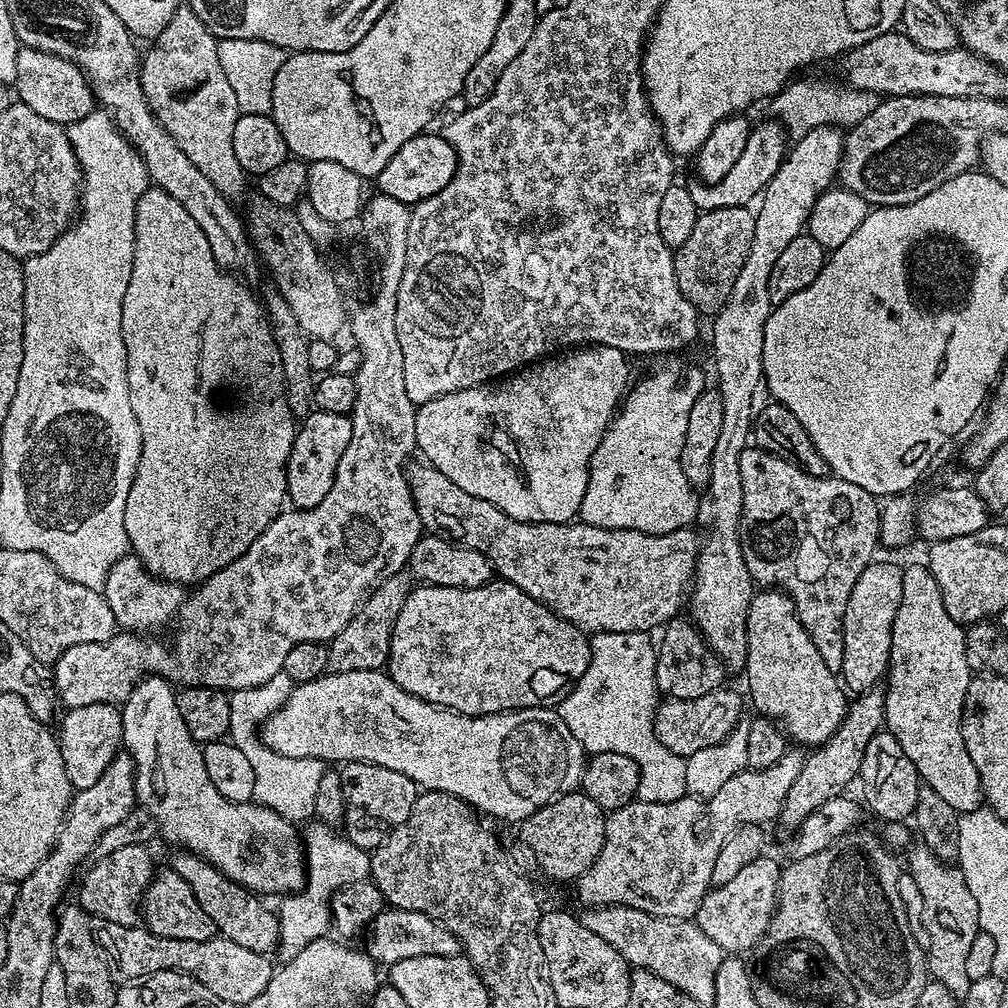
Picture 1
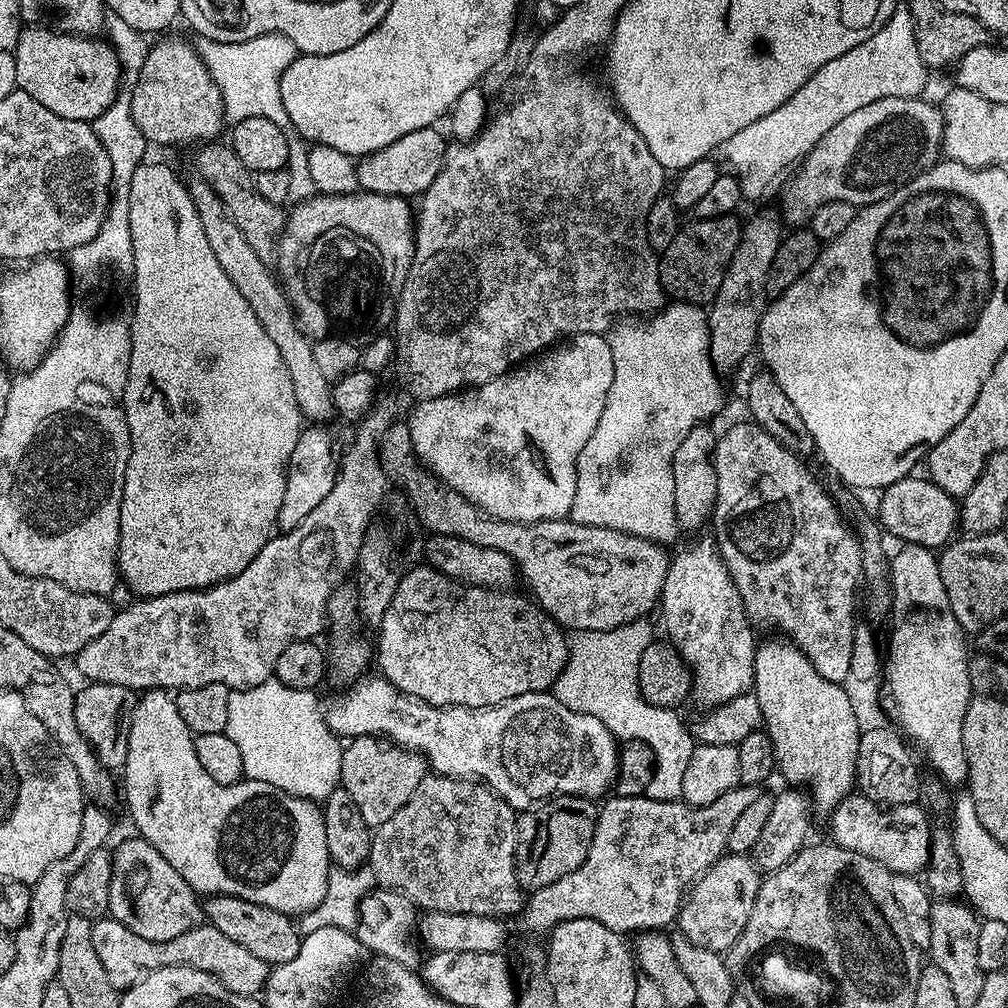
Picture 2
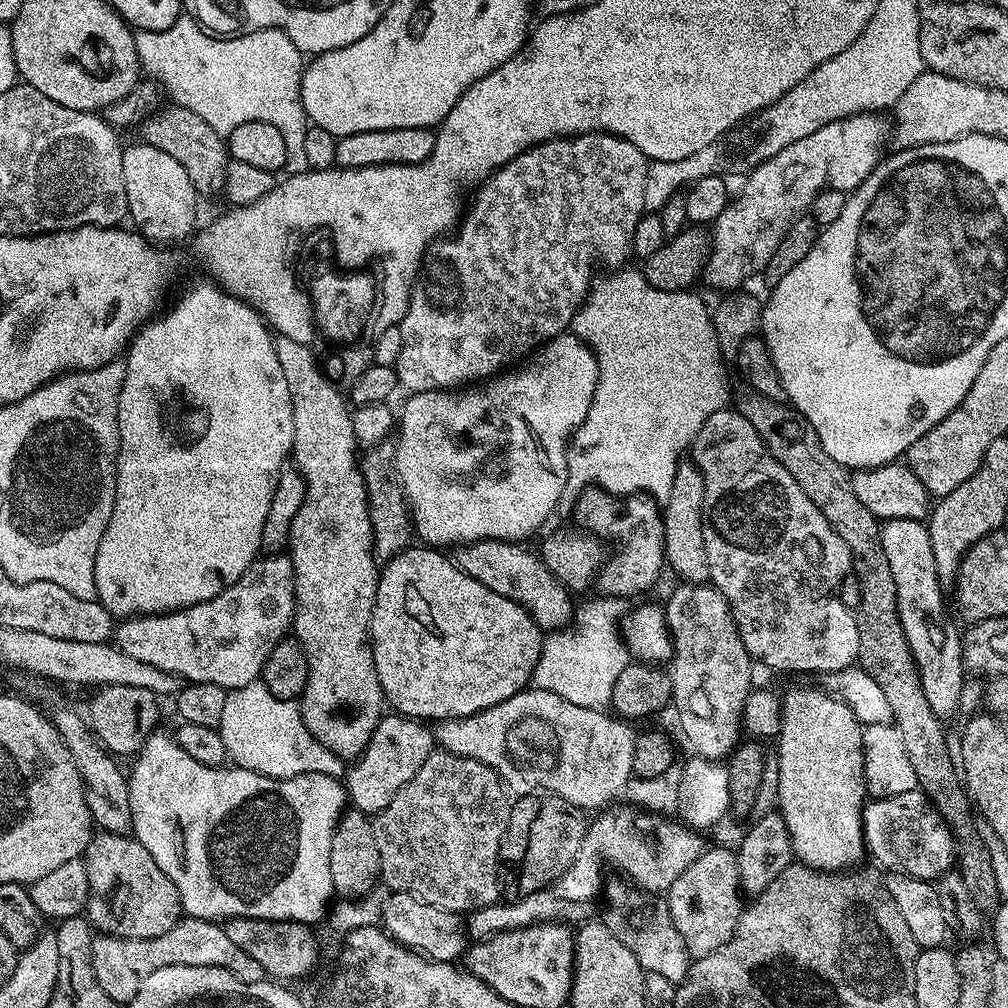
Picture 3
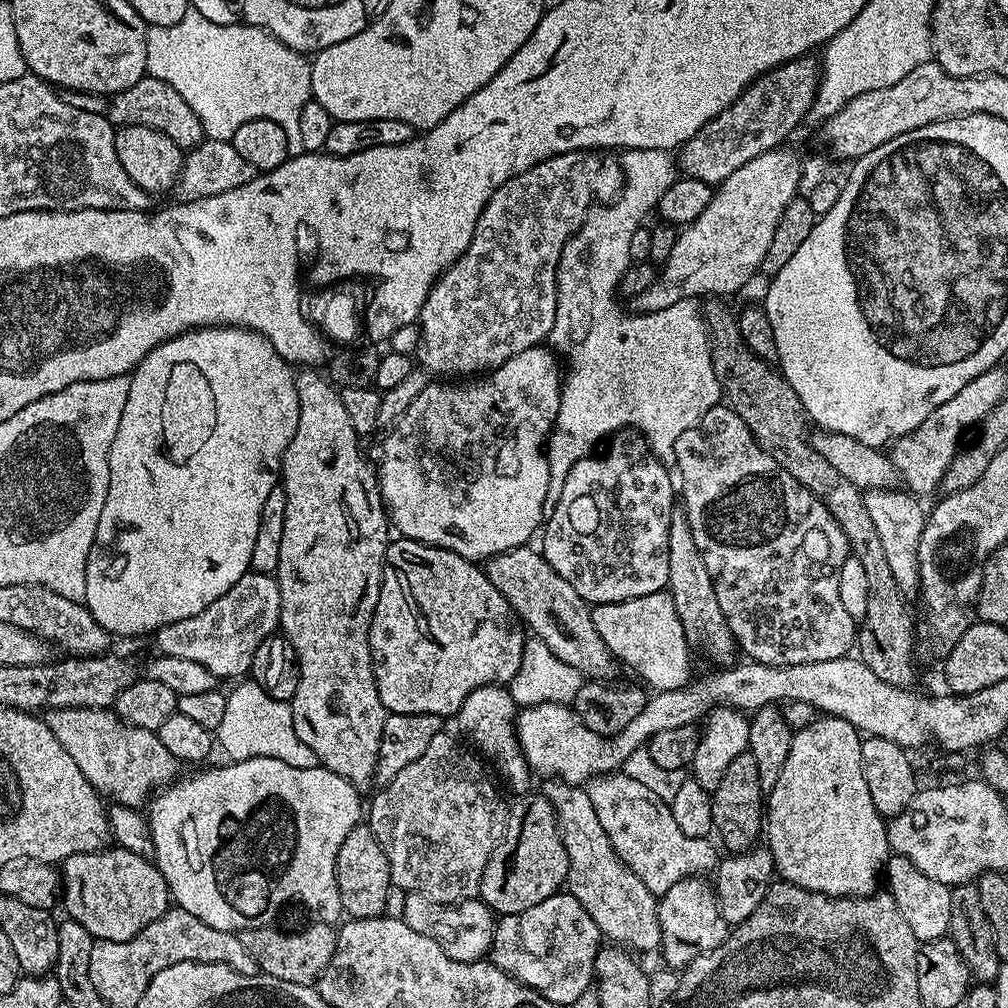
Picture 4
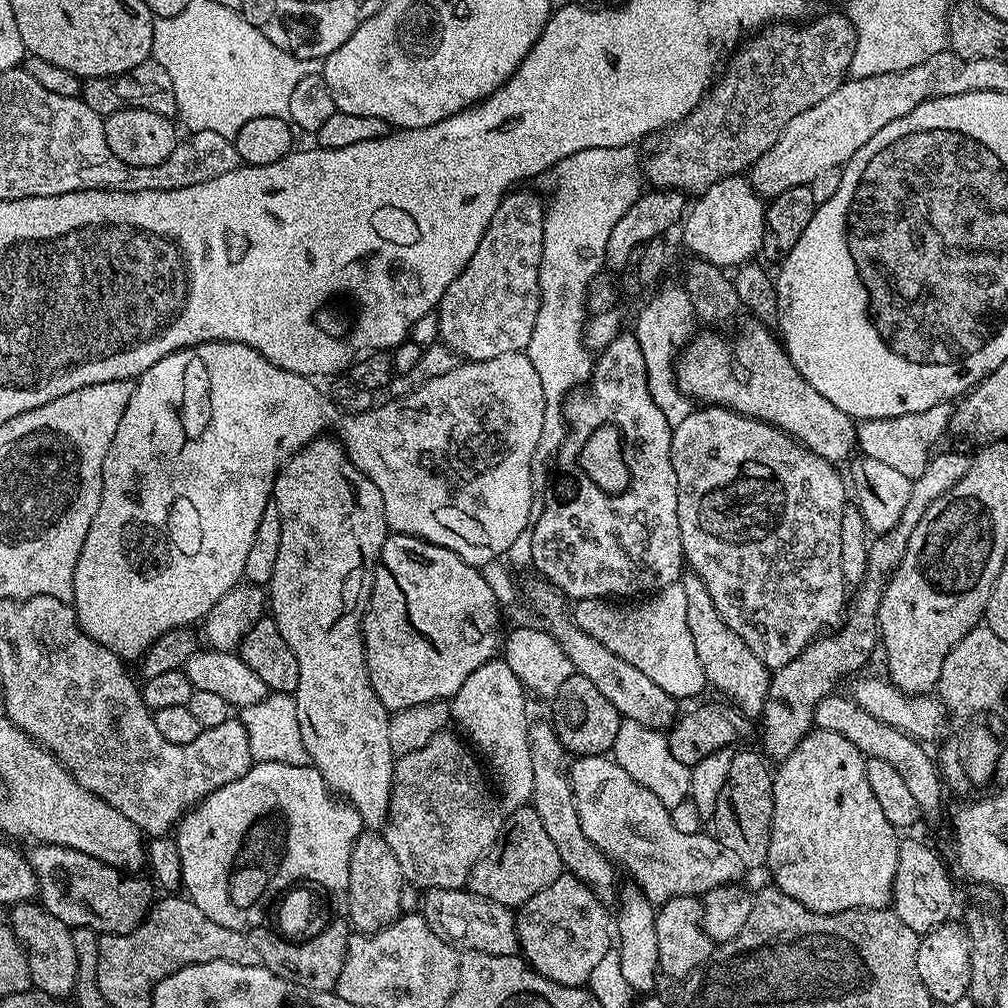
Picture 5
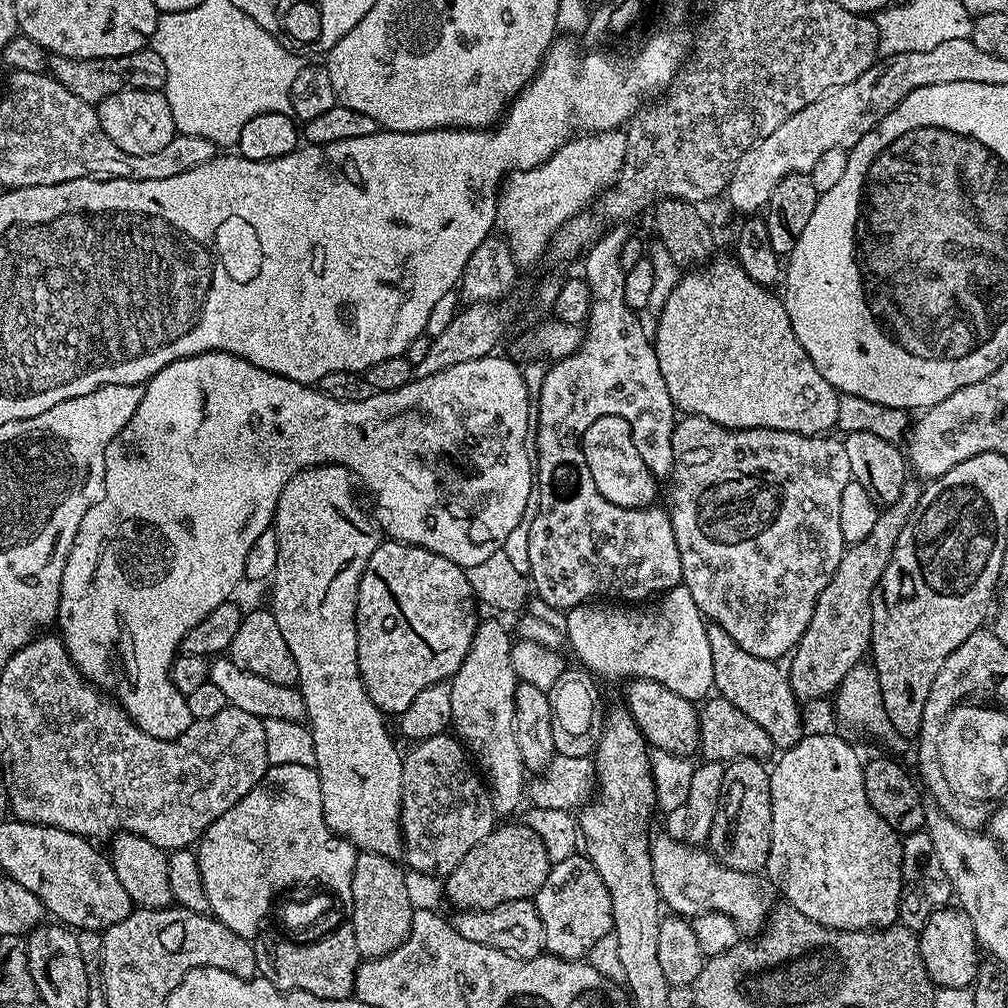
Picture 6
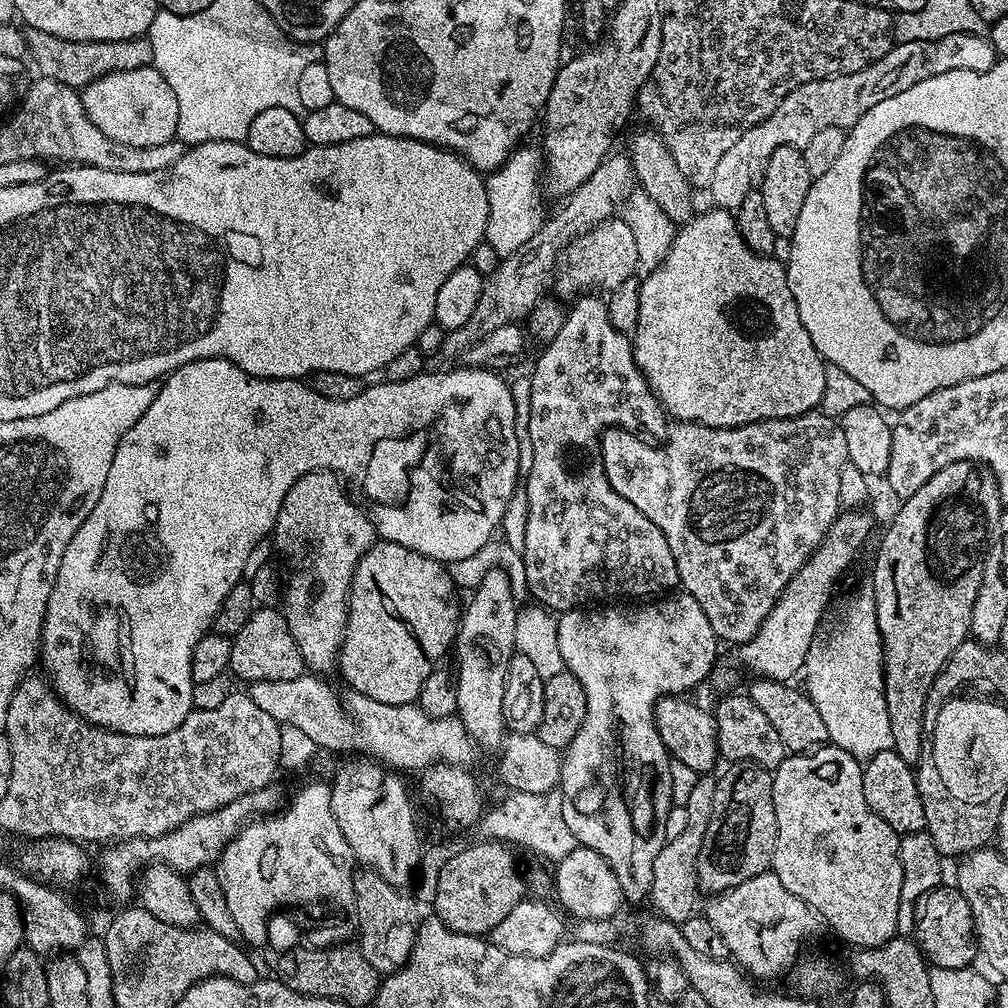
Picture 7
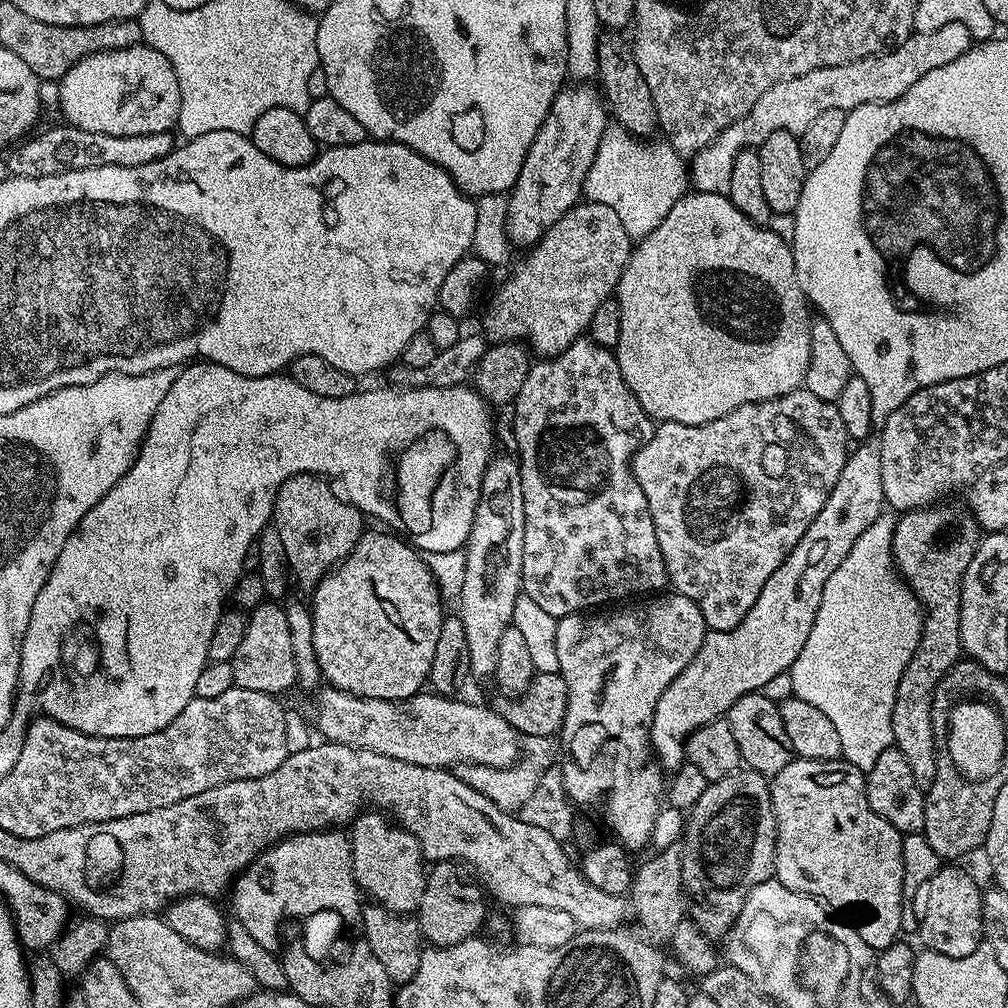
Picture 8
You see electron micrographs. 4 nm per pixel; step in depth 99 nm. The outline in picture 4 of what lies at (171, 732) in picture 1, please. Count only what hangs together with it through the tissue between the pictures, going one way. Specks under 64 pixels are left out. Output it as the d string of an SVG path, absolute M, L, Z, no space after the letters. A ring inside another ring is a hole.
M250 758L249 760L228 762L225 765L225 768L208 768L205 772L190 777L189 780L177 779L151 797L146 819L152 831L154 863L160 869L162 878L166 878L169 897L175 901L179 908L194 914L194 918L202 918L202 922L206 922L206 926L214 926L214 930L226 930L237 934L245 932L247 928L263 928L271 925L275 921L272 919L287 904L292 903L309 908L316 915L313 917L319 923L335 925L345 915L342 898L338 894L338 882L336 881L338 850L341 849L346 834L350 834L350 830L354 830L354 826L361 823L361 789L357 785L351 784L346 778L334 774L326 767L317 766L310 769L299 769L298 766L286 766L286 762L278 762L278 758Z

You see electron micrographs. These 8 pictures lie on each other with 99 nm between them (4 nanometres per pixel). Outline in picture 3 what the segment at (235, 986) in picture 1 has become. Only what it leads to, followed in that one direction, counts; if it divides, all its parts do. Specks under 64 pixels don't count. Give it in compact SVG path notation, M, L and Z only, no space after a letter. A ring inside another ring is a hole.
M184 916L166 934L158 934L158 938L118 938L117 936L93 935L92 961L94 976L98 984L114 1002L126 1006L142 990L142 982L154 974L154 970L162 970L162 966L214 966L242 978L242 982L254 982L265 979L262 966L250 958L226 935L226 930L215 920L203 920L193 916Z

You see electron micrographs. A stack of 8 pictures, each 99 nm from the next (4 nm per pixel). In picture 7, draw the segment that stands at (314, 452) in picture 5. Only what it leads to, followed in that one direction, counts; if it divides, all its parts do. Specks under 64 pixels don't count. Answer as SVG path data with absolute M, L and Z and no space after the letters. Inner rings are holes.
M308 472L286 494L278 510L274 544L284 555L288 585L282 611L305 665L313 673L328 674L337 667L340 643L348 621L348 591L358 562L366 554L364 519L369 517L344 493L335 472ZM348 758L330 780L330 806L338 830L352 851L357 865L373 868L395 888L413 883L420 867L422 843L416 829L416 812L404 789L401 777L395 771L372 758Z

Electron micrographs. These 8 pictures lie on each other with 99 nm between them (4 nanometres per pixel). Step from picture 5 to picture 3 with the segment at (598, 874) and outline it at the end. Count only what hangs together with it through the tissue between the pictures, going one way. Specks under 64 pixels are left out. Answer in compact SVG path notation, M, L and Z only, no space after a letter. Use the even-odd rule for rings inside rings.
M627 883L624 884L612 884L609 888L607 885L606 888L608 912L617 920L614 928L620 941L634 954L634 958L642 965L645 973L662 974L662 978L670 978L670 982L674 985L683 984L688 977L690 957L688 947L682 942L682 934L678 934L670 918L667 899L652 898L649 899L652 900L649 904L644 904L645 897Z

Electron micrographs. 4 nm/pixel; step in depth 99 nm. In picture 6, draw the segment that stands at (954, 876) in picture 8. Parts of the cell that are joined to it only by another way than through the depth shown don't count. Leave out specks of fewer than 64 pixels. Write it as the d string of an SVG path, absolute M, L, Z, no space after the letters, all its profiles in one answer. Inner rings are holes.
M945 906L934 910L919 929L918 939L922 962L936 988L966 988L976 980L976 969L982 960L974 926L959 906Z

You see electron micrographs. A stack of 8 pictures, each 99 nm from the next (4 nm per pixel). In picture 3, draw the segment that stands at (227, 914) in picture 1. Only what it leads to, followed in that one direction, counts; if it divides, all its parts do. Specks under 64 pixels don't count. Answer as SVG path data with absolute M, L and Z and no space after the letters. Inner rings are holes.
M234 918L223 921L223 928L226 935L233 940L245 954L250 954L258 966L262 966L265 977L276 982L292 982L298 976L304 976L316 964L316 936L311 927L306 924L299 924L293 920L247 920L246 918Z

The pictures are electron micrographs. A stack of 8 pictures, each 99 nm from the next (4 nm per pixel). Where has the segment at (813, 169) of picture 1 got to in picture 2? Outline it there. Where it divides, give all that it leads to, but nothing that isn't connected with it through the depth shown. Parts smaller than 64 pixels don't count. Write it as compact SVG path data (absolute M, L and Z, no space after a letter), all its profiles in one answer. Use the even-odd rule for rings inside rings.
M762 210L743 223L738 249L723 275L722 285L708 312L710 352L717 373L734 371L757 347L760 319L764 317L764 309L768 304L766 278L784 237L781 225L781 215L772 210ZM711 535L703 536L696 538L701 540L694 541L689 548L682 549L677 556L675 553L669 559L658 612L664 615L664 628L669 636L667 639L692 670L691 699L697 700L701 709L711 710L753 691L754 658L758 639L752 633L754 625L744 608L742 594L738 594L738 586L734 584L734 578L730 578L730 570L716 549L715 539Z

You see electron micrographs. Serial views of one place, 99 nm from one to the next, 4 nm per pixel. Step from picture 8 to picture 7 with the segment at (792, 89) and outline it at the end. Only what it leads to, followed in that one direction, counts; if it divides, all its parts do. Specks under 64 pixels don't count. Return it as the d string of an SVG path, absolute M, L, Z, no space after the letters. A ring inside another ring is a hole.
M955 32L937 40L893 43L885 56L854 74L806 82L786 94L770 118L746 130L742 138L738 138L738 142L734 142L734 146L718 158L718 166L714 166L714 176L706 189L707 195L712 195L711 203L715 207L738 209L752 192L759 189L766 162L778 149L789 144L802 150L820 128L853 128L870 106L878 106L878 102L894 98L894 94L902 94L902 90L910 90L910 86L918 86L918 82L934 78L934 74L946 74L950 70L985 72L996 64L997 59L995 47L987 35Z

